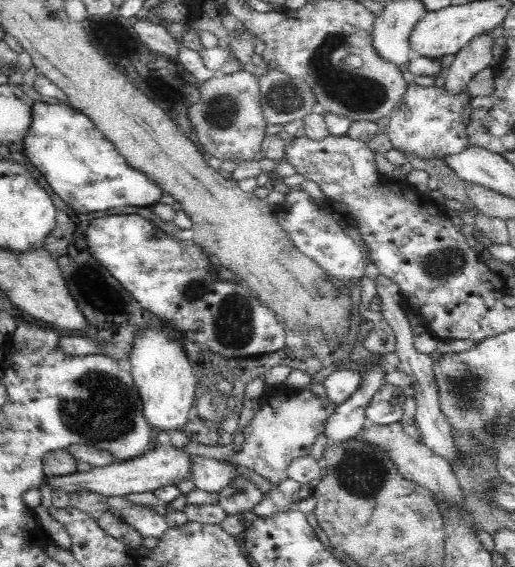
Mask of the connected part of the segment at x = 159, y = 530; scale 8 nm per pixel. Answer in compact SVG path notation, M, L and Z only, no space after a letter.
M123 496L109 497L110 507L123 516L123 521L131 525L143 538L160 539L168 531L165 516L159 515L151 507L136 505Z

